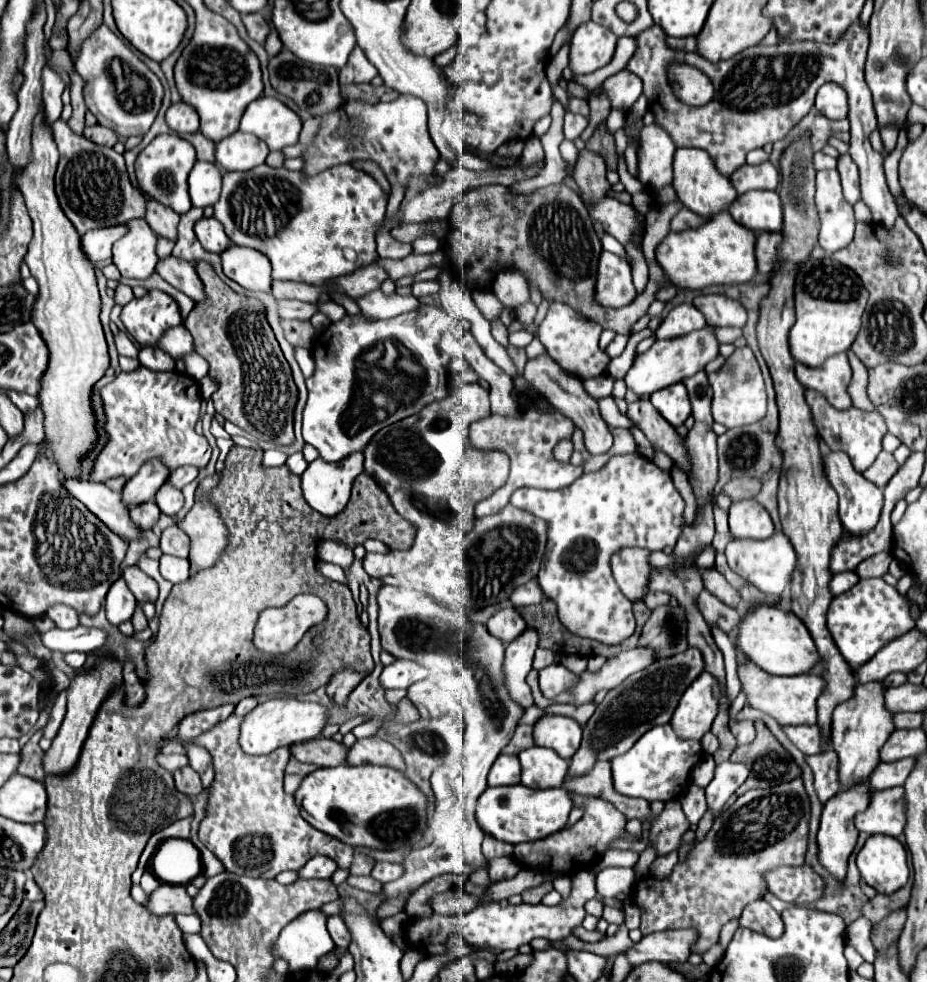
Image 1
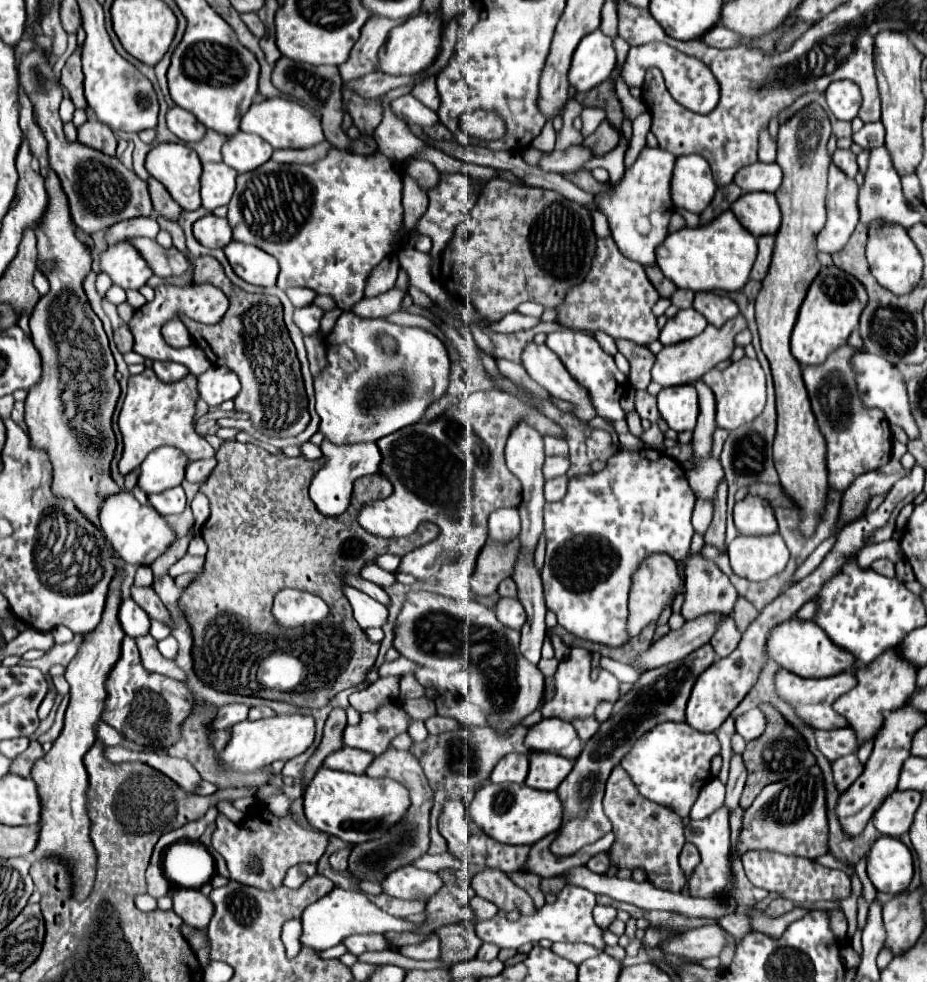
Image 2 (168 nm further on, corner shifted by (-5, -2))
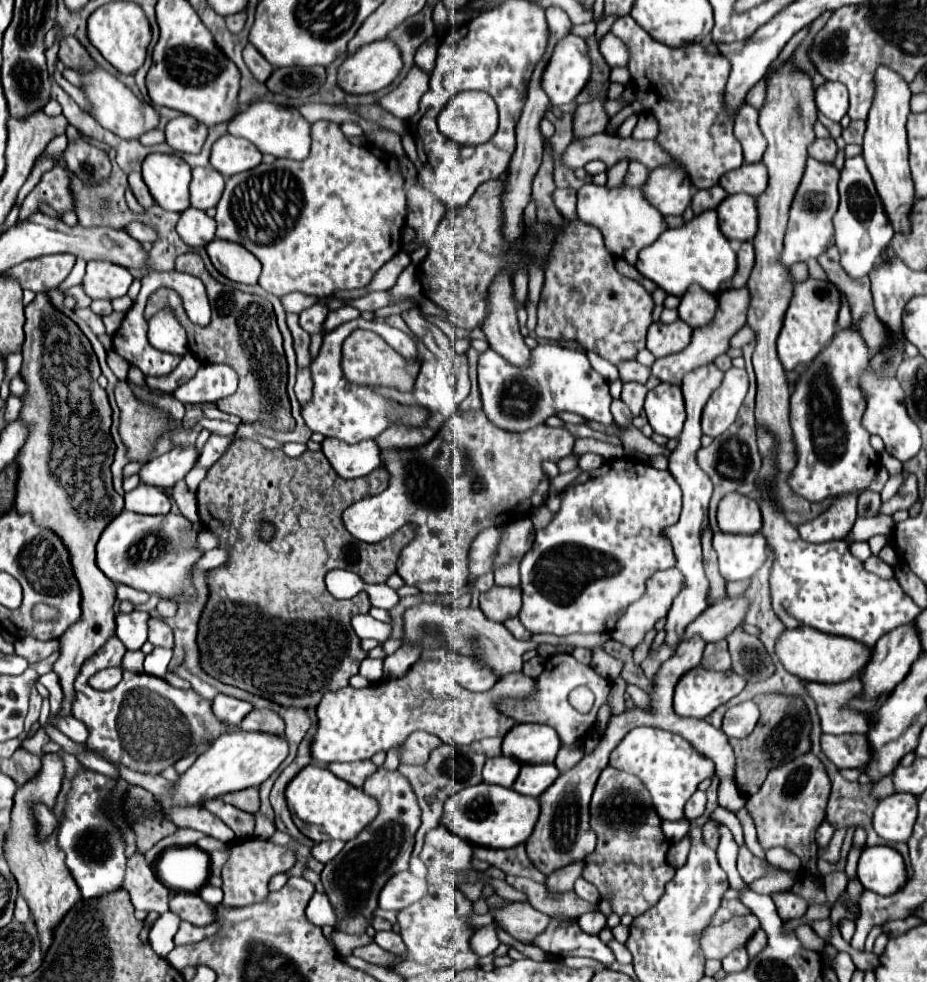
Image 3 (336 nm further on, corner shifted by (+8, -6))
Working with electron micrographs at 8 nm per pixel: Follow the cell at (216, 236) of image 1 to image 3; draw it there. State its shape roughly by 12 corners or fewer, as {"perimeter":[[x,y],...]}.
{"perimeter":[[189,207],[177,233],[189,247],[215,239],[215,219]]}

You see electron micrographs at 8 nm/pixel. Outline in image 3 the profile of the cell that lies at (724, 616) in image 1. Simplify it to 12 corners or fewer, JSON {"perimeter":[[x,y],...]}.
{"perimeter":[[727,641],[707,643],[705,669],[725,671],[731,667]]}

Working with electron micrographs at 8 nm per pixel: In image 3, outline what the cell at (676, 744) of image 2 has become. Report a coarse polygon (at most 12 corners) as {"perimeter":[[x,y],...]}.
{"perimeter":[[637,727],[611,767],[649,789],[661,819],[683,819],[715,763],[687,739]]}

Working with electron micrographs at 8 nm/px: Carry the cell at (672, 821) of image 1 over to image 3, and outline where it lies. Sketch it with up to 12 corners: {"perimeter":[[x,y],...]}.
{"perimeter":[[605,767],[583,877],[617,915],[651,909],[675,873],[637,777]]}

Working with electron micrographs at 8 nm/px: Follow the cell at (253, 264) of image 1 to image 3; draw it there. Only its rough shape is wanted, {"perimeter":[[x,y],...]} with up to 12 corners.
{"perimeter":[[215,239],[213,267],[235,283],[257,285],[261,263],[245,247]]}

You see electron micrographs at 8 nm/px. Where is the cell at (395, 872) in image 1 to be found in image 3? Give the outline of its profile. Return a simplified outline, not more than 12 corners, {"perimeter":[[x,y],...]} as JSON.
{"perimeter":[[421,869],[393,875],[379,893],[381,909],[401,911],[427,893]]}

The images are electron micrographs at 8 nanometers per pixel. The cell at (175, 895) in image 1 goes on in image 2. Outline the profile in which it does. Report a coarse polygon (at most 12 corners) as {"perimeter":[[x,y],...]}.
{"perimeter":[[176,889],[174,911],[206,929],[214,903],[198,889]]}

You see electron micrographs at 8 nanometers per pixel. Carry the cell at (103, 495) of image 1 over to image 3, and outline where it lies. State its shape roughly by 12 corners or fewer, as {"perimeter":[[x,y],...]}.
{"perimeter":[[123,509],[97,541],[113,581],[189,599],[201,557],[181,515]]}

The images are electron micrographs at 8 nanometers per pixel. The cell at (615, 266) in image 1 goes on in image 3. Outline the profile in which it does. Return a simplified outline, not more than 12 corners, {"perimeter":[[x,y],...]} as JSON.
{"perimeter":[[573,221],[545,267],[537,337],[613,365],[645,349],[653,299]]}

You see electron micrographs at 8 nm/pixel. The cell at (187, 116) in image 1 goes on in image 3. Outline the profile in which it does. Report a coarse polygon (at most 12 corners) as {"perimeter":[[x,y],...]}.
{"perimeter":[[181,115],[167,123],[175,151],[199,153],[207,127]]}

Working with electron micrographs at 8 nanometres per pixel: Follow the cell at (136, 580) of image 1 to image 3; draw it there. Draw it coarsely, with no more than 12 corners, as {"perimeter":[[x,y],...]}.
{"perimeter":[[151,617],[149,641],[155,647],[173,647],[173,629]]}

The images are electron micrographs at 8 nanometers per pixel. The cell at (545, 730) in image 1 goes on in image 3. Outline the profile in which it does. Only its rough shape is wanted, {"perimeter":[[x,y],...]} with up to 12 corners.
{"perimeter":[[517,723],[503,755],[521,763],[553,763],[557,731]]}

